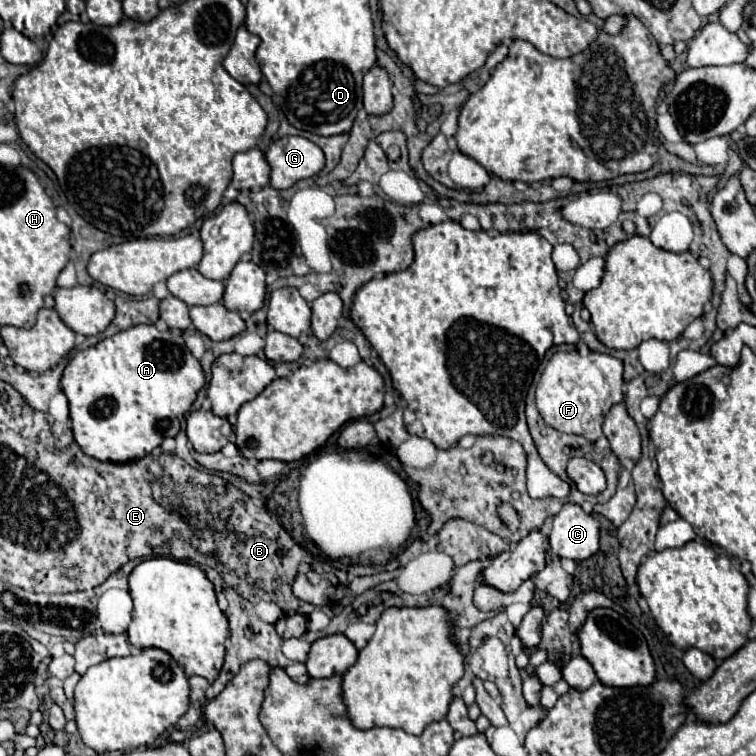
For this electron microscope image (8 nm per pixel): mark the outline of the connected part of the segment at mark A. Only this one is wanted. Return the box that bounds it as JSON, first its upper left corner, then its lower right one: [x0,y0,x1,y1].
[61,325,203,463]

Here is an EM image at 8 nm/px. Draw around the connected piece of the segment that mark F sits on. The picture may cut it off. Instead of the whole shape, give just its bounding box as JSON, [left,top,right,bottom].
[537,351,623,443]

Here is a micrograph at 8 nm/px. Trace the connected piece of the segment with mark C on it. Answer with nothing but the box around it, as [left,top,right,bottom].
[549,503,599,561]

